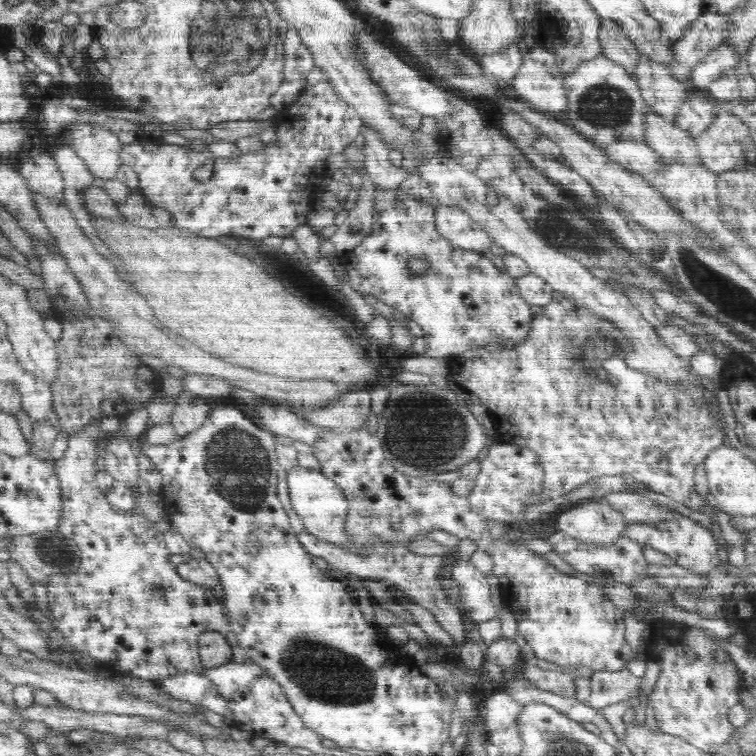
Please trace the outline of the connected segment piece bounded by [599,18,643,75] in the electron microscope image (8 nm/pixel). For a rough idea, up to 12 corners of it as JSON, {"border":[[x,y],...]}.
{"border":[[601,18],[602,55],[634,75],[643,57],[619,22]]}

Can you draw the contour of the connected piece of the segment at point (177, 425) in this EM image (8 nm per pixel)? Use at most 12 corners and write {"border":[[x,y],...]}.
{"border":[[182,392],[168,417],[179,437],[211,411],[204,397]]}

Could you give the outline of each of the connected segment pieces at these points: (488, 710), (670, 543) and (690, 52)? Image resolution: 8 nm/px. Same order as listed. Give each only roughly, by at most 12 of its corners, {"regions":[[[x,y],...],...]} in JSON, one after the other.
{"regions":[[[495,690],[480,709],[487,732],[516,726],[522,707]],[[685,510],[625,536],[705,576],[722,562],[705,521]],[[704,10],[683,38],[669,42],[672,76],[695,66],[725,44],[728,15]]]}

